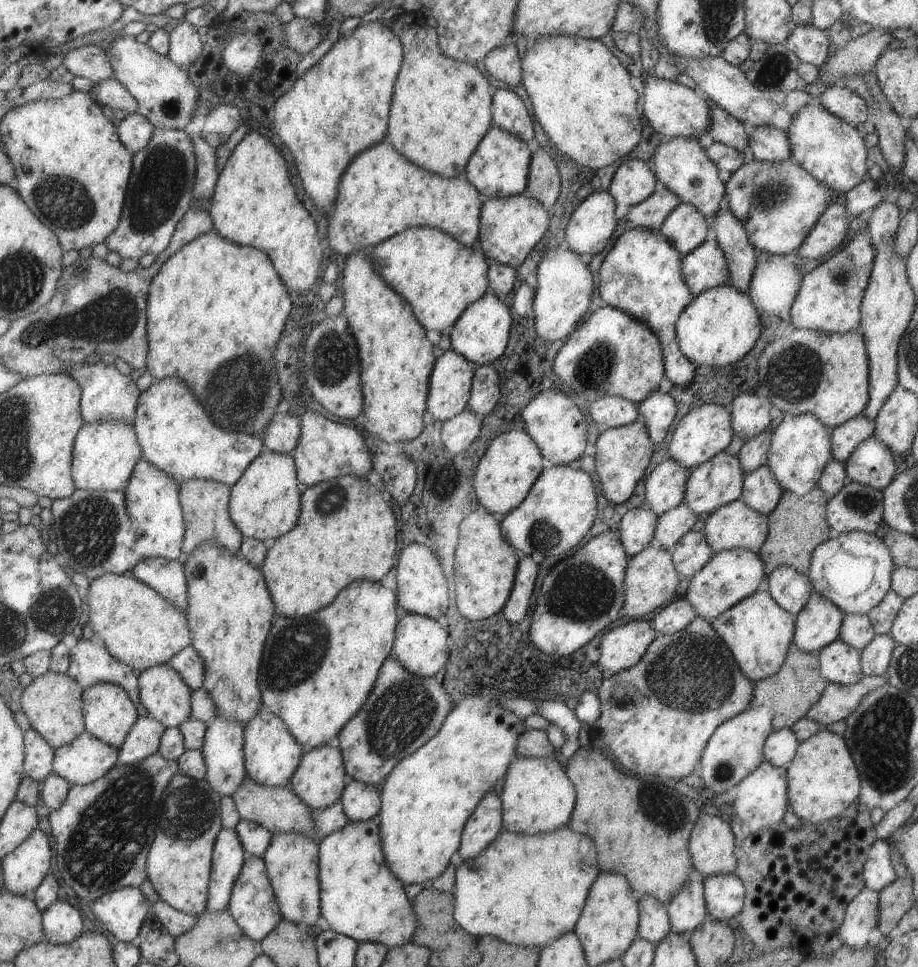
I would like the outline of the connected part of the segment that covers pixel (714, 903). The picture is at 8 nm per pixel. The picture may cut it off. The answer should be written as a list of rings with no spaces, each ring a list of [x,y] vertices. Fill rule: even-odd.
[[[734,873],[702,878],[708,917],[726,922],[738,914],[744,901],[744,886]]]

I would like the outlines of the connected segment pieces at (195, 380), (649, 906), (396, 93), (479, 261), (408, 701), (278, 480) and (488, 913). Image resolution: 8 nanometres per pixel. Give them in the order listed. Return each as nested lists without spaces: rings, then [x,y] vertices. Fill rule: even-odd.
[[[215,230],[200,234],[176,250],[149,283],[146,370],[153,381],[167,377],[184,380],[218,427],[261,436],[271,417],[281,410],[271,348],[283,330],[289,310],[291,300],[286,286],[262,250],[235,244]]]
[[[643,895],[639,898],[637,936],[657,944],[670,930],[666,905],[653,895]]]
[[[403,12],[392,19],[389,28],[400,38],[402,63],[397,73],[388,112],[387,141],[407,160],[443,178],[459,177],[479,141],[492,124],[492,94],[489,82],[475,64],[445,56],[438,45],[436,28],[427,26],[419,12]]]
[[[411,227],[368,250],[380,277],[410,304],[425,330],[448,332],[461,313],[488,292],[488,266],[483,252],[436,228]]]
[[[393,655],[387,657],[380,666],[371,692],[333,741],[341,751],[347,780],[379,784],[399,760],[435,736],[455,702],[434,676],[411,674]]]
[[[275,451],[259,453],[230,486],[228,513],[242,536],[269,544],[289,532],[299,520],[300,494],[297,483],[296,466],[290,454]]]
[[[502,828],[489,848],[454,867],[453,918],[463,931],[476,938],[487,935],[510,945],[540,949],[563,933],[574,930],[587,890],[600,871],[595,856],[591,840],[569,828],[531,836],[511,834]]]

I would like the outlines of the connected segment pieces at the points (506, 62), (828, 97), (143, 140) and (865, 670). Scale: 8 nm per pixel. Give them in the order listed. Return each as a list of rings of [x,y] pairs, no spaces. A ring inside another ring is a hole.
[[[513,42],[492,48],[485,55],[483,66],[493,78],[507,86],[514,87],[521,80],[520,58]]]
[[[833,85],[826,88],[819,99],[833,116],[846,123],[856,125],[870,118],[869,107],[865,104],[865,100],[845,86]]]
[[[137,112],[116,122],[120,143],[133,155],[147,146],[154,130],[154,126]]]
[[[889,634],[876,636],[860,651],[861,674],[879,676],[887,671],[896,644]]]

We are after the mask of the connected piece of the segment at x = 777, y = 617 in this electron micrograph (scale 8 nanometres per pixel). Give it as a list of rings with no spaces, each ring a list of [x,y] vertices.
[[[755,591],[709,621],[729,647],[741,672],[755,682],[775,674],[792,643],[795,617],[783,610],[767,591]]]

